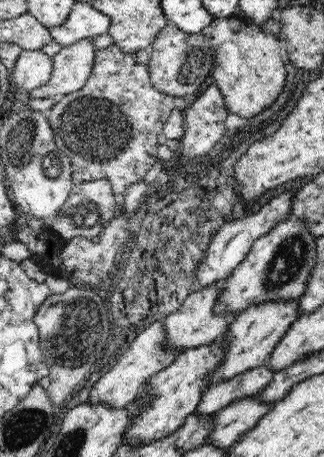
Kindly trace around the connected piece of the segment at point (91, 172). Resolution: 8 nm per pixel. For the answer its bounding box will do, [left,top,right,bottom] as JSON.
[47,43,175,195]

